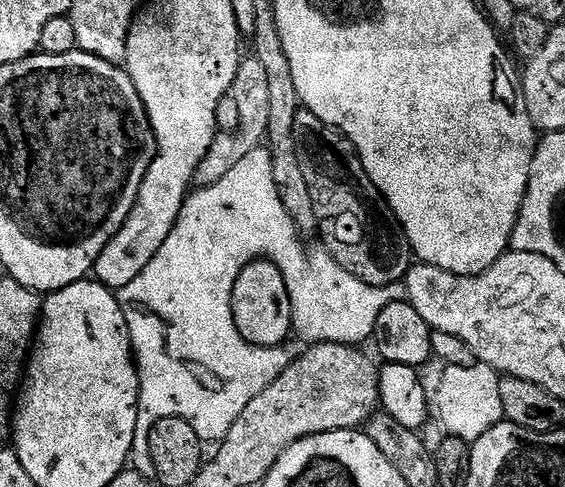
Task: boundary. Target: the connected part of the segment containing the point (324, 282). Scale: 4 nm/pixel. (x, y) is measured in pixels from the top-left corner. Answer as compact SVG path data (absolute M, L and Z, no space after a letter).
M263 146L246 153L246 157L242 157L226 177L214 181L214 185L189 194L170 237L166 237L162 249L154 253L154 261L150 261L150 265L146 265L146 269L118 293L120 308L130 329L136 372L140 374L138 417L141 428L154 426L157 419L178 417L189 423L205 444L219 444L226 433L230 433L230 425L242 417L242 409L246 409L266 385L274 385L274 381L282 377L290 362L285 348L250 345L250 341L238 333L232 316L234 281L238 281L238 273L242 273L246 265L257 259L273 263L284 280L295 288L292 300L294 323L297 328L304 327L309 344L363 344L363 339L371 340L375 336L378 313L382 313L386 305L407 300L403 282L391 283L388 287L366 285L358 281L358 277L346 273L327 247L317 245L307 251L303 242L300 230L294 225L290 213L286 213L286 205L282 205L282 197L278 197L272 155Z

